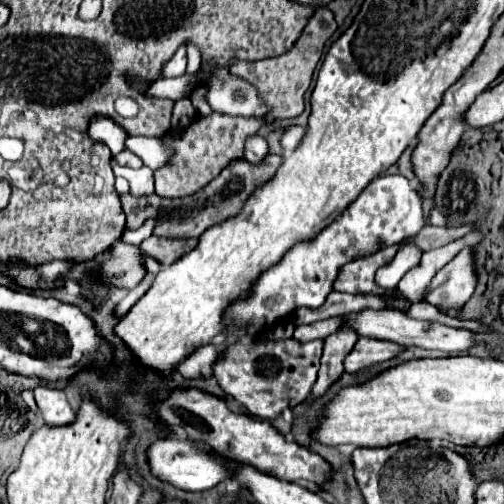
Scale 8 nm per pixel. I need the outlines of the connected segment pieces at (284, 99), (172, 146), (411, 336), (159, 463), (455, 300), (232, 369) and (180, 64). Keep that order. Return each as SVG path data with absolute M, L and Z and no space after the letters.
M317 7L315 13L311 15L309 23L301 31L297 43L293 43L293 47L285 55L277 55L277 57L269 57L269 59L261 59L261 61L251 61L251 63L237 61L231 65L229 73L241 75L241 79L249 81L249 85L253 85L257 89L257 93L261 95L263 103L269 109L267 115L273 115L273 119L297 117L303 111L303 95L311 83L315 65L321 59L321 49L329 39L327 35L333 35L335 29L337 29L337 23L333 19L333 13L327 7Z
M211 111L205 117L193 117L193 121L179 133L163 135L161 141L169 147L169 151L173 151L173 159L165 163L163 169L155 171L155 193L161 197L185 197L199 191L215 179L231 159L243 157L245 137L257 133L263 123L265 117L233 119L231 115L217 115L217 111Z
M393 309L391 311L361 311L361 313L353 313L353 315L347 315L343 325L351 325L359 335L365 335L365 337L387 339L387 341L393 341L393 343L399 343L399 345L441 349L441 351L447 351L447 353L467 351L473 345L473 337L465 329L455 329L455 327L447 327L447 325L433 323L433 321L409 319L403 311L393 311Z
M159 439L155 443L151 443L147 447L147 463L149 463L149 473L151 477L169 483L177 489L183 491L203 491L203 489L211 489L215 487L219 481L227 479L229 473L225 467L221 467L221 463L217 463L215 459L211 459L207 445L189 441L189 439Z
M465 247L457 253L455 259L451 259L445 267L437 271L423 293L423 301L443 311L455 311L471 297L475 283L477 279L473 271L471 249Z
M277 339L277 341L239 341L229 345L217 363L213 363L213 377L221 389L235 401L247 407L251 415L263 419L275 419L285 407L295 407L311 391L317 379L319 357L323 351L323 341L315 339L301 343L297 339Z
M179 47L175 51L175 55L165 61L165 67L161 67L161 77L177 77L185 73L185 65L187 65L187 55L185 55L185 47Z

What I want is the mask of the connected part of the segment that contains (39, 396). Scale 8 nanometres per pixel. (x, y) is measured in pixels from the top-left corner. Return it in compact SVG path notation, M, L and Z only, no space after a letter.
M45 387L35 389L35 401L41 413L41 419L49 427L63 427L75 421L75 415L67 403L63 391L53 391Z

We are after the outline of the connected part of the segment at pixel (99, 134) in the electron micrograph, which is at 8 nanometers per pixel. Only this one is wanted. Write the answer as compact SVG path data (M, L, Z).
M93 119L93 121L89 121L87 135L89 135L89 139L93 143L107 145L111 149L111 155L117 155L123 149L123 141L127 137L127 133L109 119Z

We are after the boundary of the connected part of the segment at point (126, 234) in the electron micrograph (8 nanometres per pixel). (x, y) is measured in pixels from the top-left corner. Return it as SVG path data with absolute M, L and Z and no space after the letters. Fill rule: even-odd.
M147 221L141 229L135 229L135 231L129 231L129 229L125 229L123 231L123 237L121 237L121 241L123 243L129 243L129 245L139 245L143 239L147 239L147 237L151 237L151 231L153 231L153 225L155 225L155 221Z

